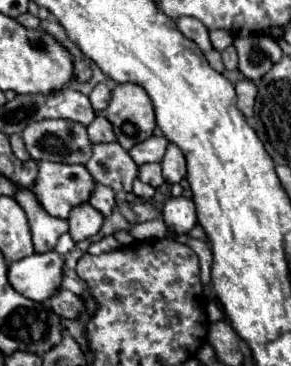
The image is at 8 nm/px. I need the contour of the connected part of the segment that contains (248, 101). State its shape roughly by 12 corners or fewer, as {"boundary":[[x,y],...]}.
{"boundary":[[250,80],[236,82],[238,108],[246,118],[254,114],[256,86]]}

